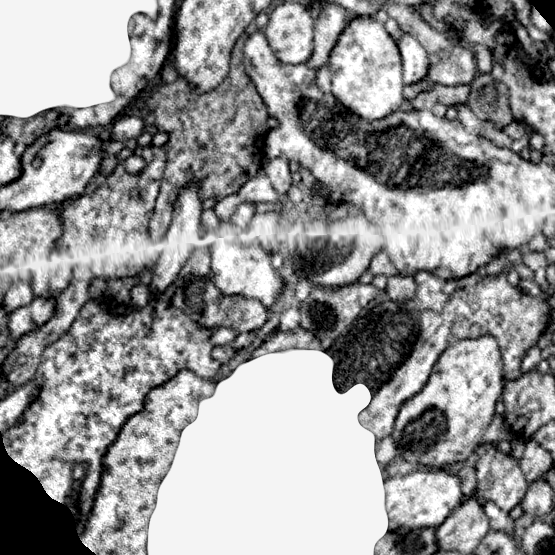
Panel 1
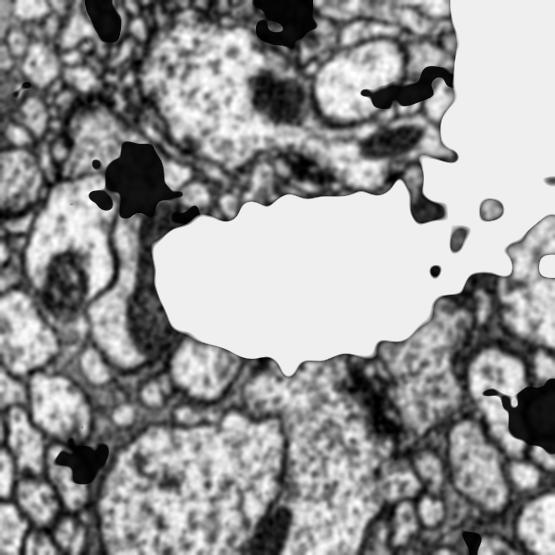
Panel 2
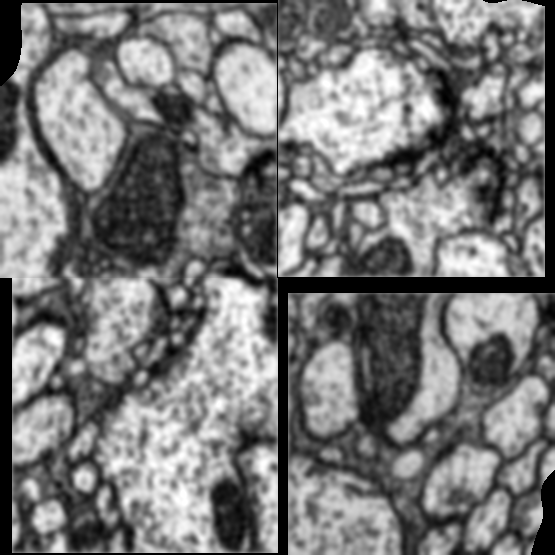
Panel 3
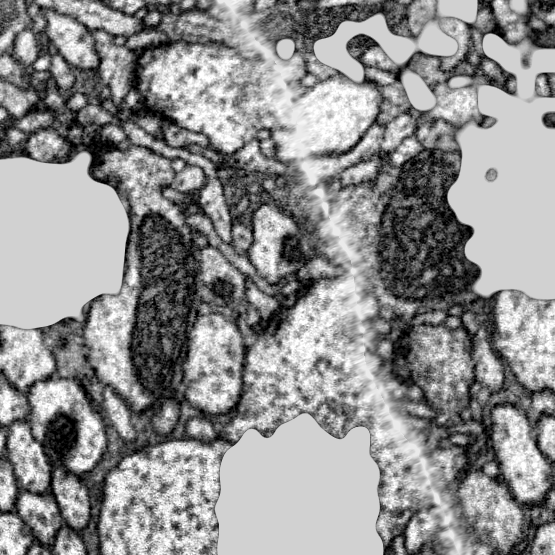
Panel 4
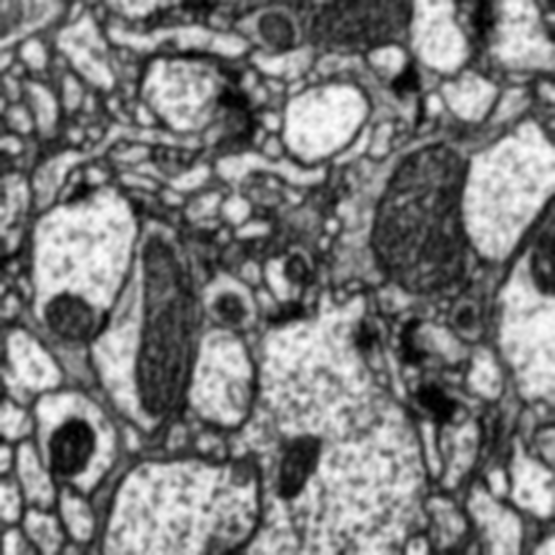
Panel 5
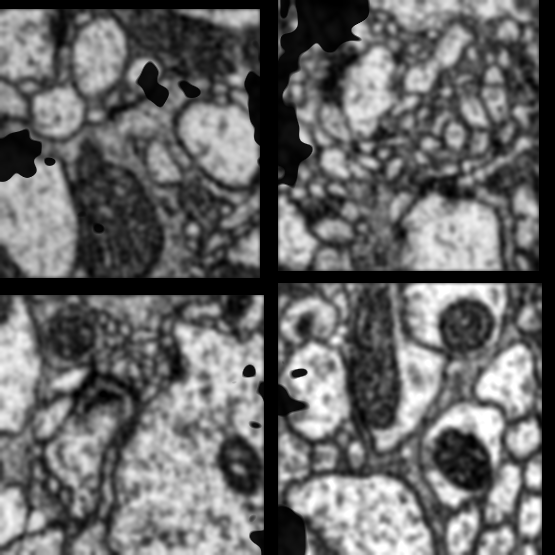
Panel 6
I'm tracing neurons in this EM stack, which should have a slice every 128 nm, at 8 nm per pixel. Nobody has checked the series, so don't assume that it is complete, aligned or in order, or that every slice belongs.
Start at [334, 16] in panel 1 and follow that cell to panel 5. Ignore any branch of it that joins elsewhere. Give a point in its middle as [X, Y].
[380, 148]

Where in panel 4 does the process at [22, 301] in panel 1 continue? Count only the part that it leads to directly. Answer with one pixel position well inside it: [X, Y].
[419, 530]

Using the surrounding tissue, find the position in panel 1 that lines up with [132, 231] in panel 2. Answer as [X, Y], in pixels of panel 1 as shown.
[415, 356]

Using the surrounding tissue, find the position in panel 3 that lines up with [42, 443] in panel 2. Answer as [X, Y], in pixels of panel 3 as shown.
[476, 509]

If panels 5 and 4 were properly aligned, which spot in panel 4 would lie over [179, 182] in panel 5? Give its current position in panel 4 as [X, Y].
[176, 175]

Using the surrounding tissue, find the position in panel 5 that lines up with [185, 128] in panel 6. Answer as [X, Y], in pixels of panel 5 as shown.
[351, 120]

